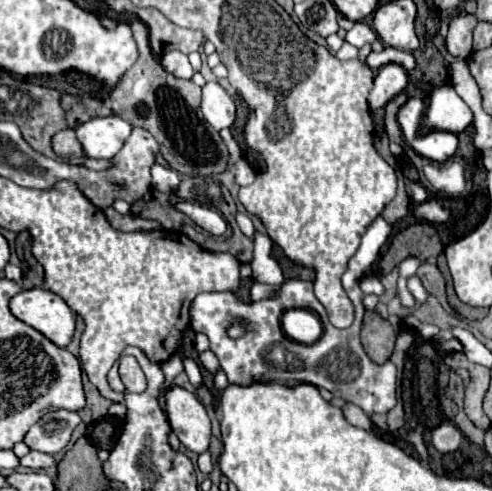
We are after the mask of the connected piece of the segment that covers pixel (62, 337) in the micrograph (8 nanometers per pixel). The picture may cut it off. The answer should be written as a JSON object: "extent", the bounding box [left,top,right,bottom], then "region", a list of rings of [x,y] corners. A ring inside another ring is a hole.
{"extent":[10,287,76,349],"region":[[[40,287],[24,289],[14,295],[10,311],[62,349],[68,347],[76,331],[76,317],[70,307],[58,295]]]}

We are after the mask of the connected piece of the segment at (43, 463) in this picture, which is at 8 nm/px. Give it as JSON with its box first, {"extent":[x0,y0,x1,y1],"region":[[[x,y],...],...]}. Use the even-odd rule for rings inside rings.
{"extent":[20,451,54,469],"region":[[[28,451],[24,457],[20,457],[20,465],[22,467],[30,467],[30,469],[46,469],[54,463],[54,457],[50,453],[42,453],[42,451]]]}

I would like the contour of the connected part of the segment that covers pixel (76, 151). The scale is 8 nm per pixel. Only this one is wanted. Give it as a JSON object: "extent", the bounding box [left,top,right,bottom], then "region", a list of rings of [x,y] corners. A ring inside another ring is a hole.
{"extent":[52,129,84,159],"region":[[[62,129],[52,137],[52,149],[58,157],[68,159],[68,157],[84,157],[84,151],[74,135],[72,129]]]}

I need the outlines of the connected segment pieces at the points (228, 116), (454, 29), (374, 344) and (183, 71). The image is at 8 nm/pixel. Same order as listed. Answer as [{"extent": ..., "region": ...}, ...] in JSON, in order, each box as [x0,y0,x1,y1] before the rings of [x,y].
[{"extent":[202,81,234,131],"region":[[[208,81],[202,87],[202,113],[216,131],[234,123],[234,101],[216,81]]]},{"extent":[446,15,476,57],"region":[[[466,15],[450,21],[448,35],[446,35],[446,47],[452,55],[468,57],[472,53],[472,31],[476,27],[476,17]]]},{"extent":[362,311,396,363],"region":[[[366,311],[364,313],[364,325],[362,325],[362,345],[366,353],[372,357],[376,363],[384,363],[392,349],[394,349],[396,333],[392,325],[380,317],[376,311]]]},{"extent":[162,51,194,79],"region":[[[172,51],[172,53],[166,53],[162,57],[162,65],[168,73],[176,75],[176,77],[182,77],[182,79],[190,79],[194,69],[192,65],[188,63],[188,55],[186,53],[180,53],[180,51]]]}]

